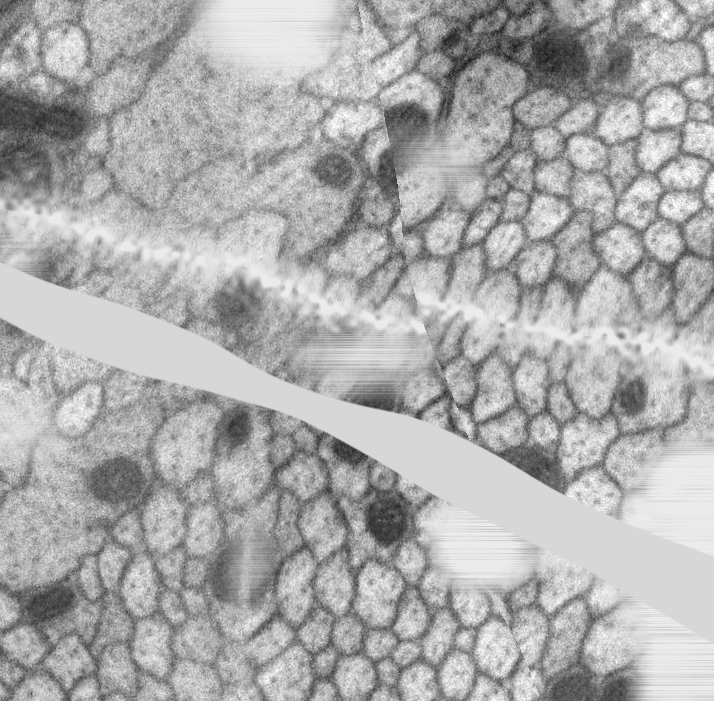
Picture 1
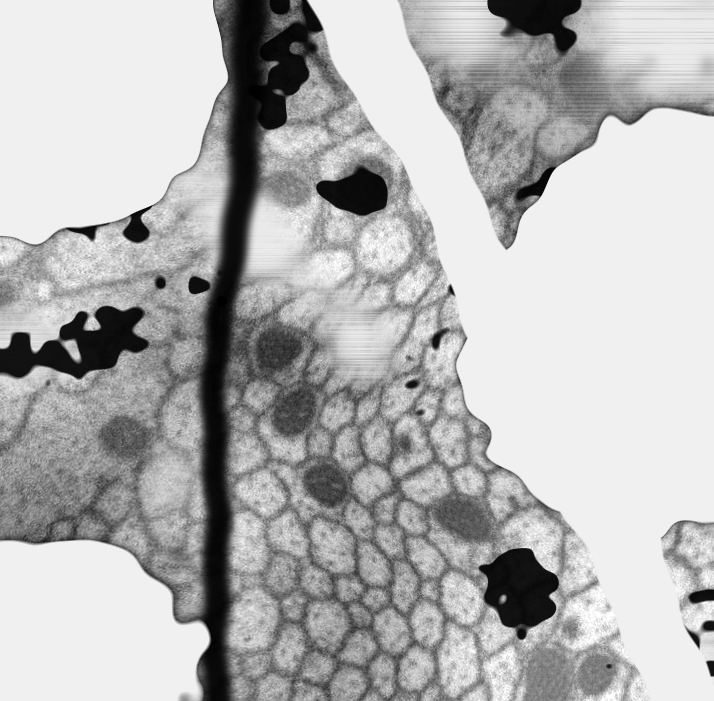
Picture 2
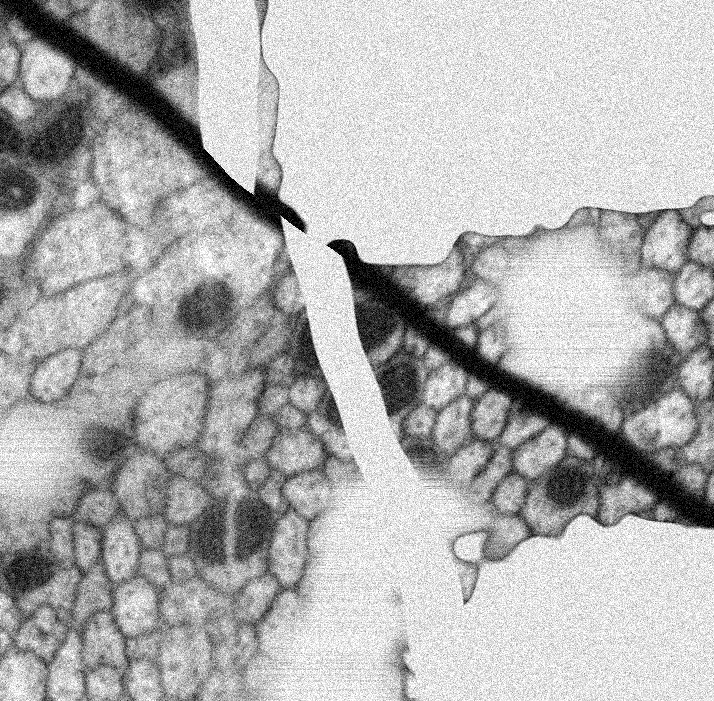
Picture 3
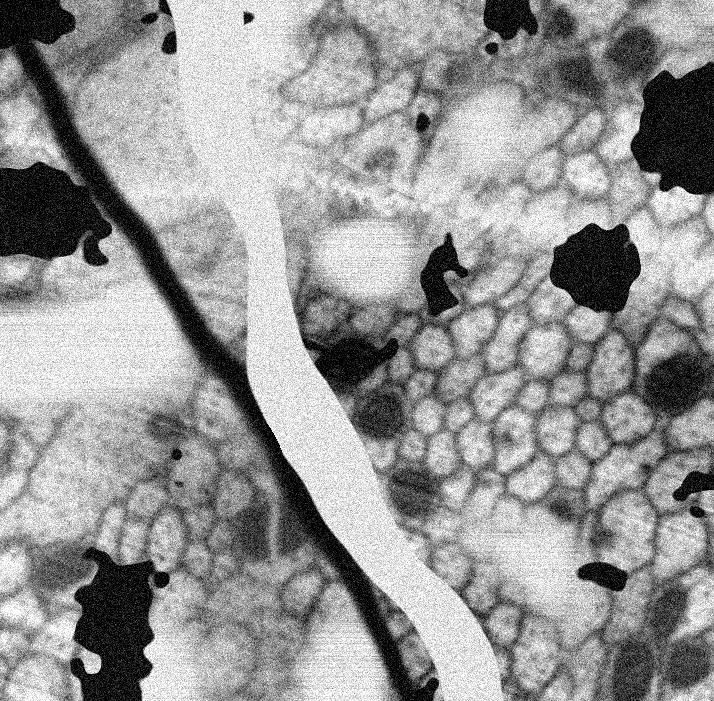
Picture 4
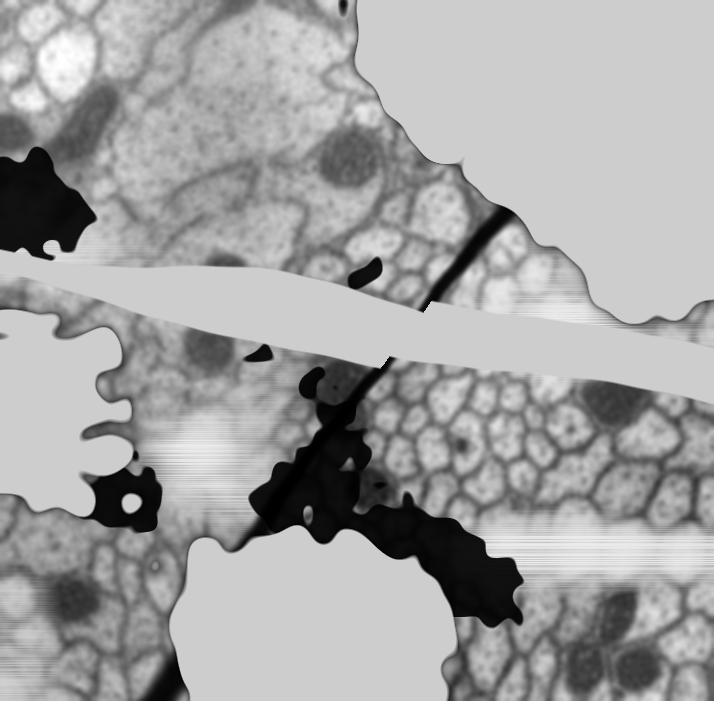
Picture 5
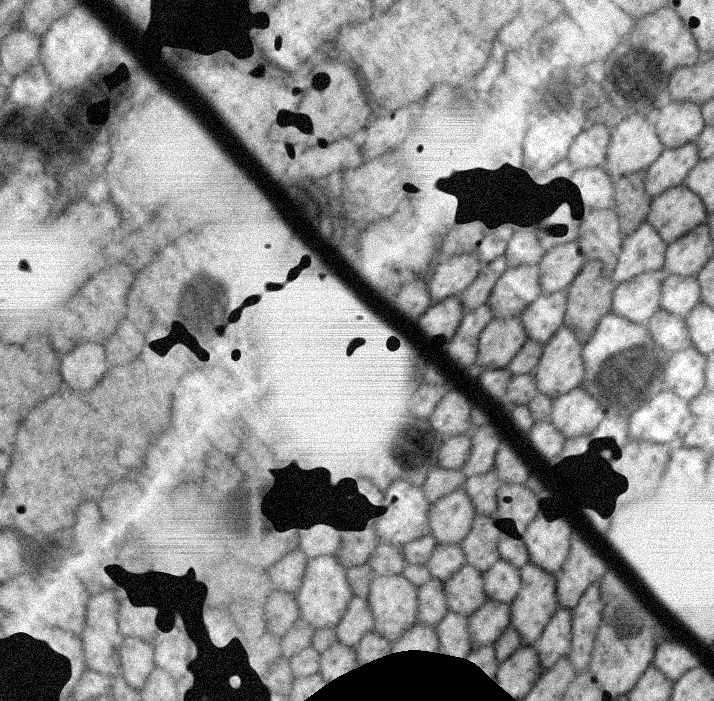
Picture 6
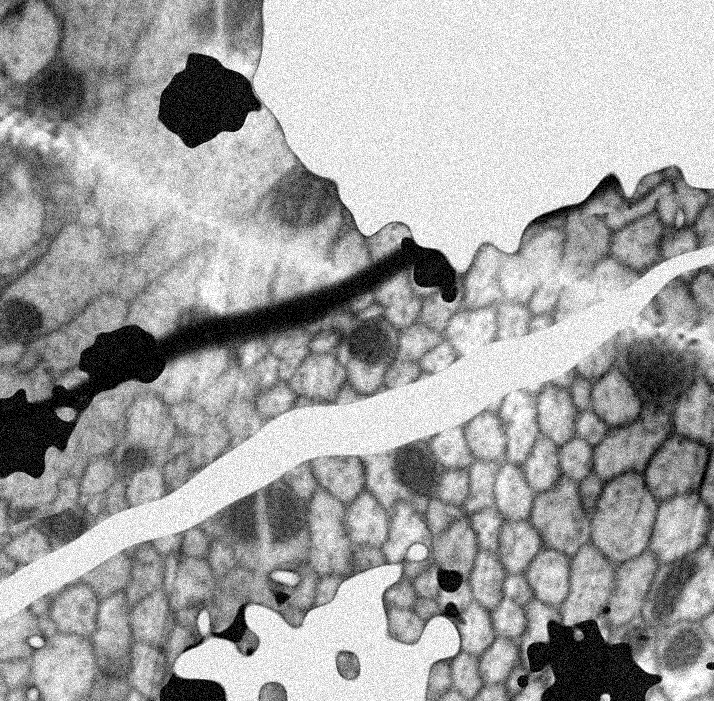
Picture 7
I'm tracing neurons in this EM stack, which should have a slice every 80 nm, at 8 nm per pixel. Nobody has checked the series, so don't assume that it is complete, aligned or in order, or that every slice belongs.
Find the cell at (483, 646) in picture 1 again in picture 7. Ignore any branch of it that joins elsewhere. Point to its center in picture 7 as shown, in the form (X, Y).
(551, 574)

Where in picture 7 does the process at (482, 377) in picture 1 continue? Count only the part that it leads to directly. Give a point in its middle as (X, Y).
(521, 411)

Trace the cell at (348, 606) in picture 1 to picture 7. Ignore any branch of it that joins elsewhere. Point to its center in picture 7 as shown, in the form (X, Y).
(370, 522)

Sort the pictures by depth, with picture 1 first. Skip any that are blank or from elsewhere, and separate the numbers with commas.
1, 2, 3, 4, 5, 6, 7

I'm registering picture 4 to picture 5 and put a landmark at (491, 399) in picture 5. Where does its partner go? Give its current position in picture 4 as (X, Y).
(544, 392)

